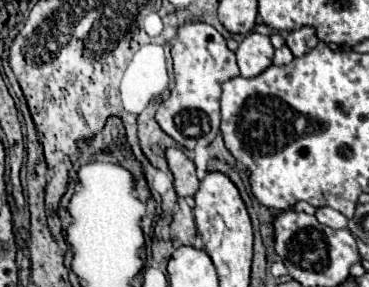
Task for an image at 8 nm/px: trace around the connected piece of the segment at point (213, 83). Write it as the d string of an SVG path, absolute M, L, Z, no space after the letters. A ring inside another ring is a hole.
M188 21L178 27L178 35L172 41L172 59L174 89L170 97L164 103L160 103L156 111L156 121L160 129L174 141L178 141L182 147L206 147L218 135L222 83L240 73L236 57L226 47L224 37L212 25L202 21Z

